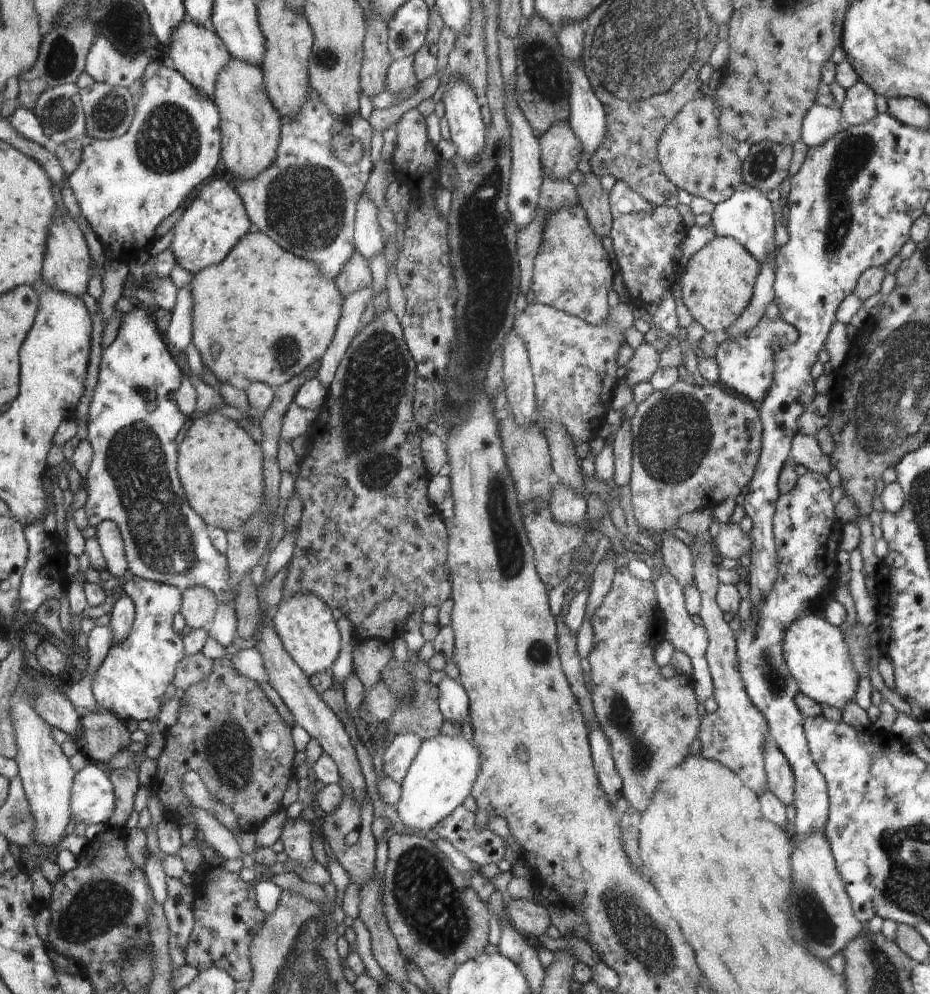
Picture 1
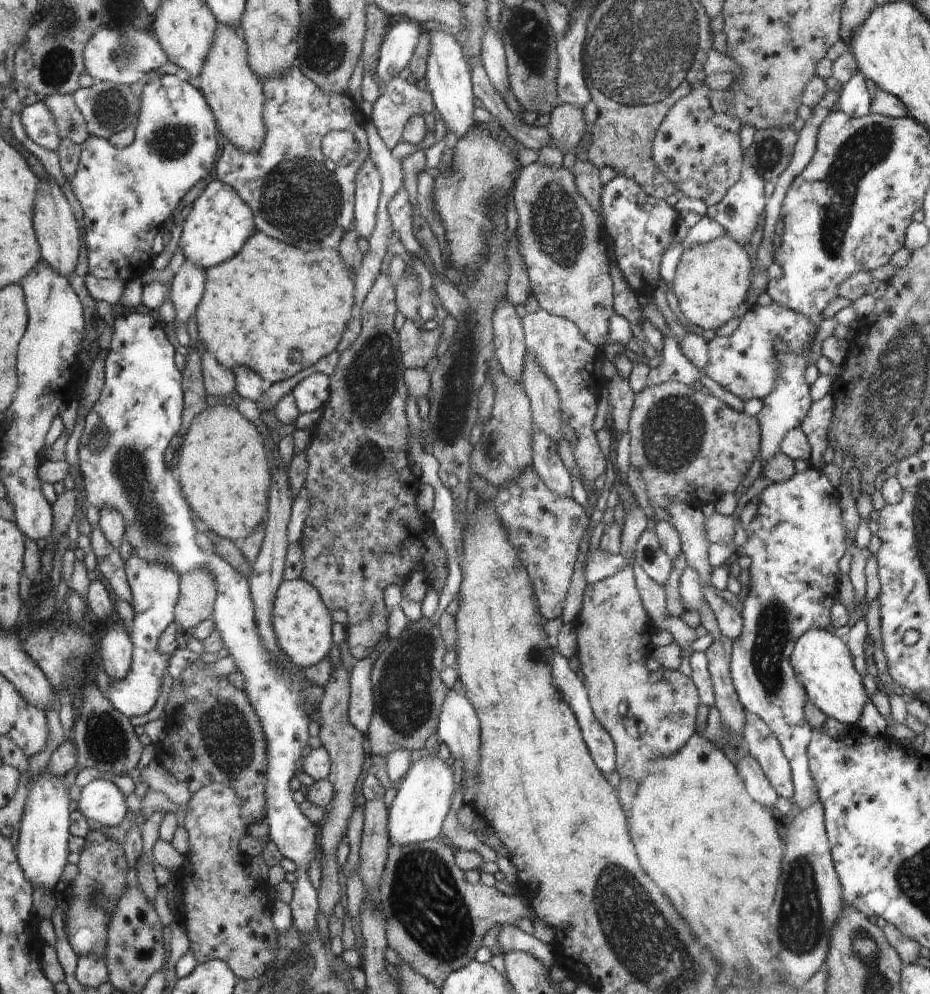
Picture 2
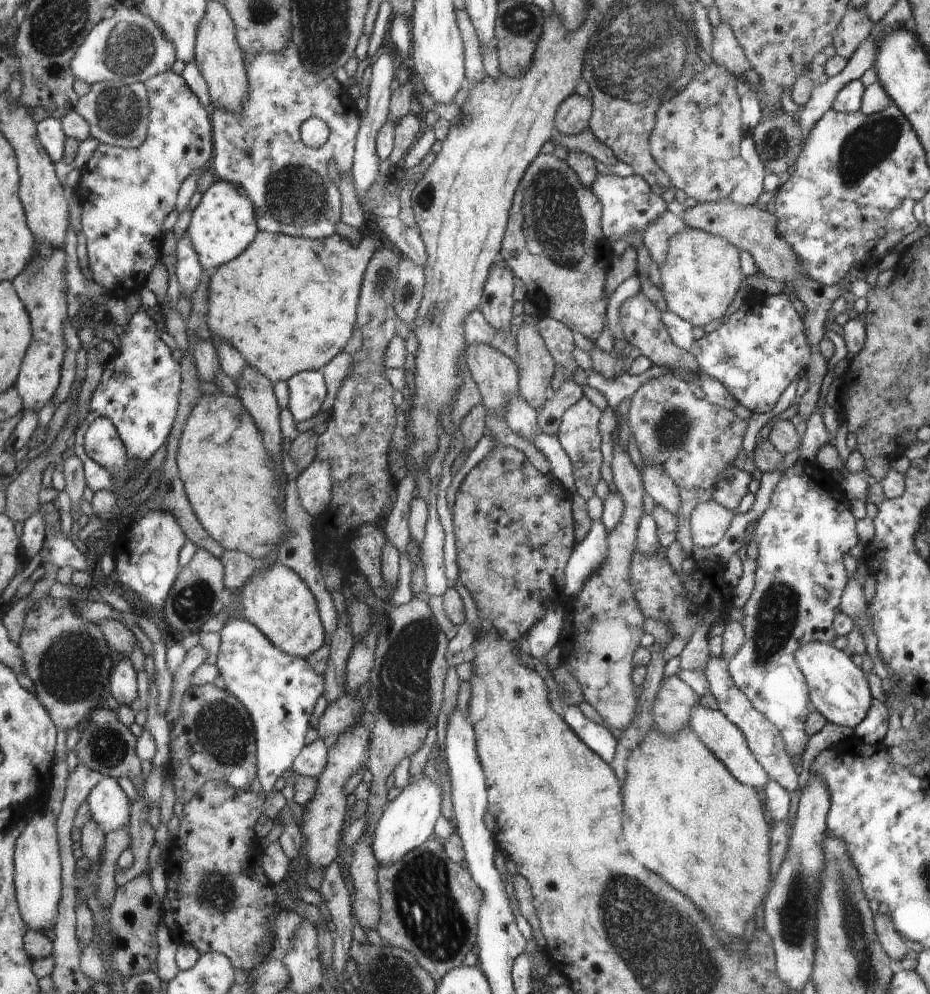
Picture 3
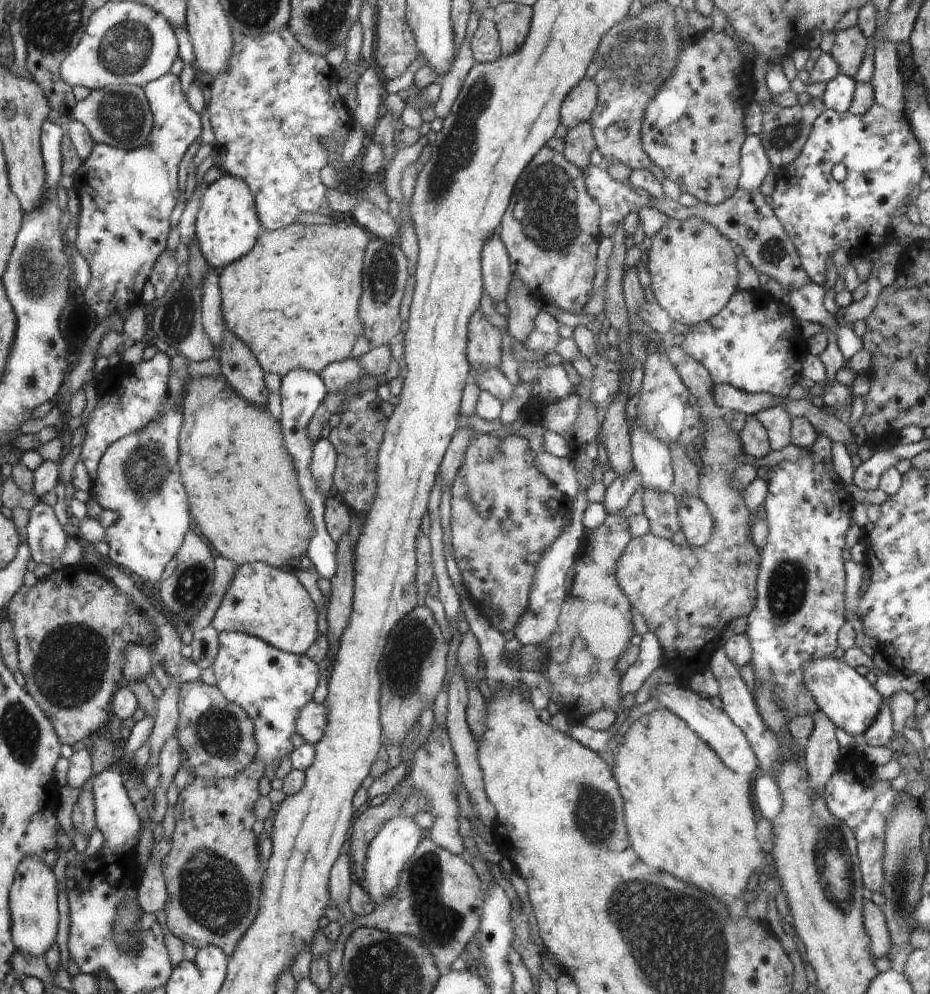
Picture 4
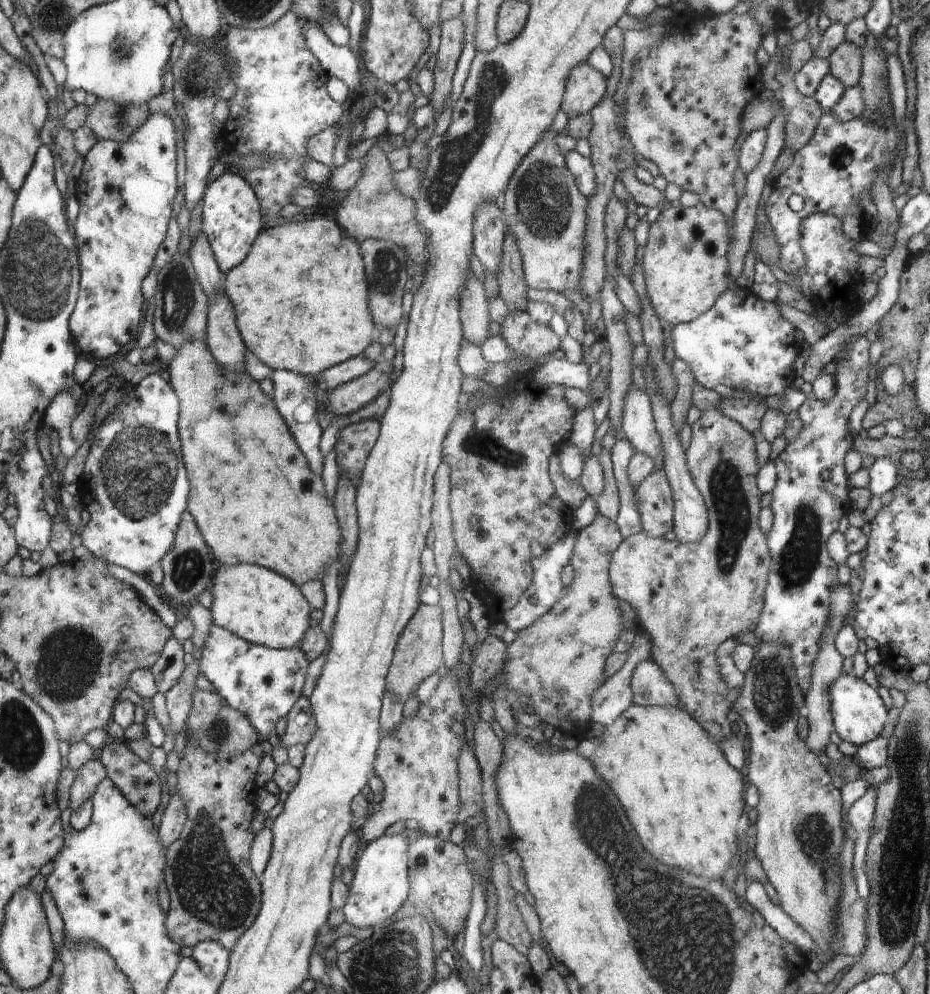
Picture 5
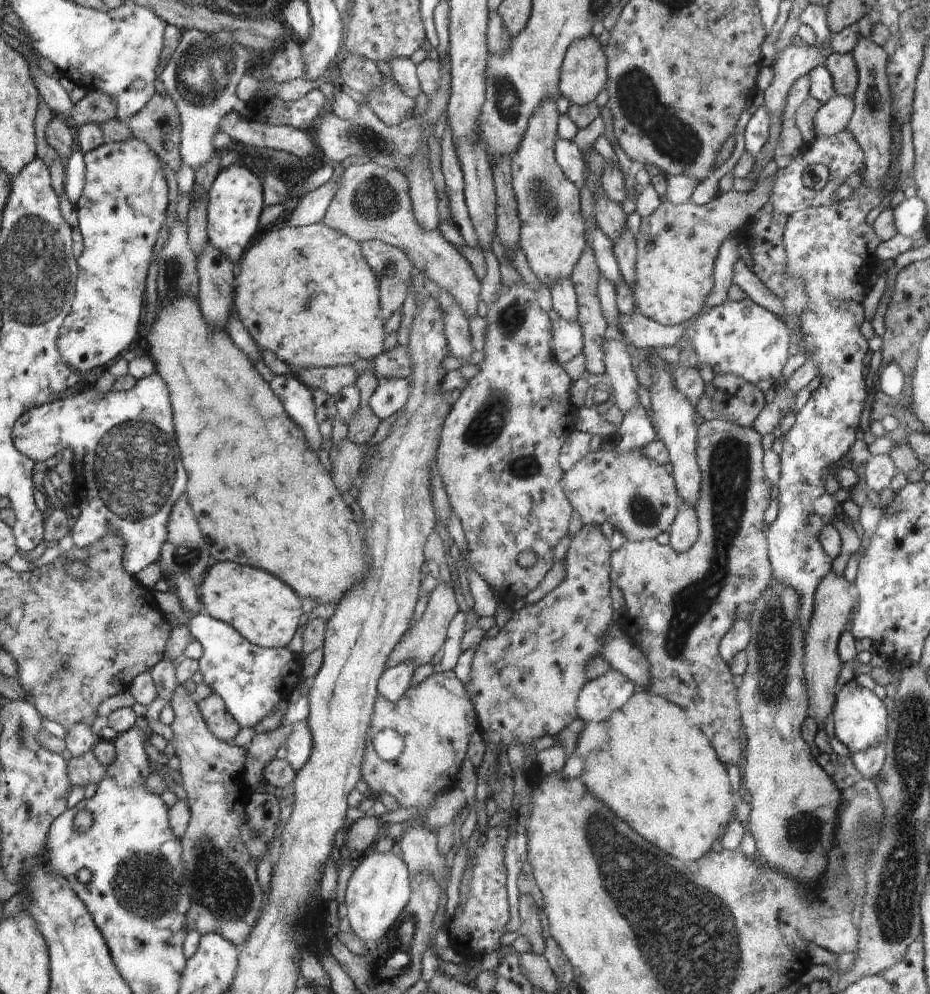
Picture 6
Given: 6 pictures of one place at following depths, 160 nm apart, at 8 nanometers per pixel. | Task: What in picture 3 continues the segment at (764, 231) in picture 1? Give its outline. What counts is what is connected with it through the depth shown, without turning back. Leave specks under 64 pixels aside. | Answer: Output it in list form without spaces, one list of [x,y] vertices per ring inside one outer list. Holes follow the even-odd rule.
[[[750,136],[743,140],[742,155],[745,162],[742,179],[728,199],[739,205],[751,205],[758,202],[758,196],[763,192],[765,166],[757,155],[754,141]]]

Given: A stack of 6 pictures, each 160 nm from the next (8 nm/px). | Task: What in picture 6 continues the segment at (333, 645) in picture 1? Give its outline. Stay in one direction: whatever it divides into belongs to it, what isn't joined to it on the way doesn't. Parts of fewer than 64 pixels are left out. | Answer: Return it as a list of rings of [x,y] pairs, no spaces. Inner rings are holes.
[[[217,561],[204,574],[198,593],[205,614],[230,624],[253,645],[273,649],[287,647],[296,632],[300,616],[298,595],[268,571],[250,565],[238,566],[232,561]]]

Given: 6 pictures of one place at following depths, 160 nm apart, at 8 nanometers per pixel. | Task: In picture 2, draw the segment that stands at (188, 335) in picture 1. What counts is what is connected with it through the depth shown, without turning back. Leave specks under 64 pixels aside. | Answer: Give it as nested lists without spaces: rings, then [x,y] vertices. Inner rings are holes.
[[[184,261],[175,272],[171,282],[169,297],[175,308],[175,321],[185,323],[195,314],[198,303],[205,291],[205,269]]]

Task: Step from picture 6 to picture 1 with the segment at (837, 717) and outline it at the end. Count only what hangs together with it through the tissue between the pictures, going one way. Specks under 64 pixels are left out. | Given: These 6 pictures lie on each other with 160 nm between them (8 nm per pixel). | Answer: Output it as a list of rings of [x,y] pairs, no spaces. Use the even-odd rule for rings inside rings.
[[[812,614],[795,620],[784,637],[783,653],[787,666],[799,685],[800,693],[815,700],[818,704],[828,705],[840,712],[848,702],[855,700],[860,675],[852,662],[851,651],[848,648],[844,632],[840,627],[832,626],[822,615]]]

